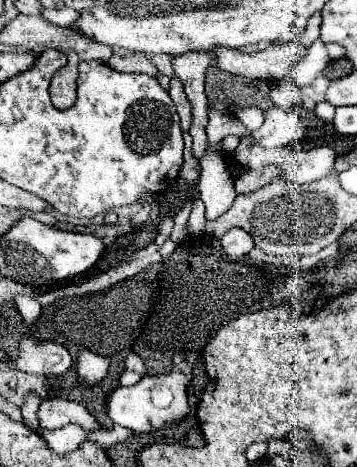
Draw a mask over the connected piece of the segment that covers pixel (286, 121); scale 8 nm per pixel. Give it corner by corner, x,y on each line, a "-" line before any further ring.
272,106
264,110
264,124
256,132
252,132
252,136
256,136
258,144
264,148
282,148
302,138
304,132
306,128
302,120
292,110

